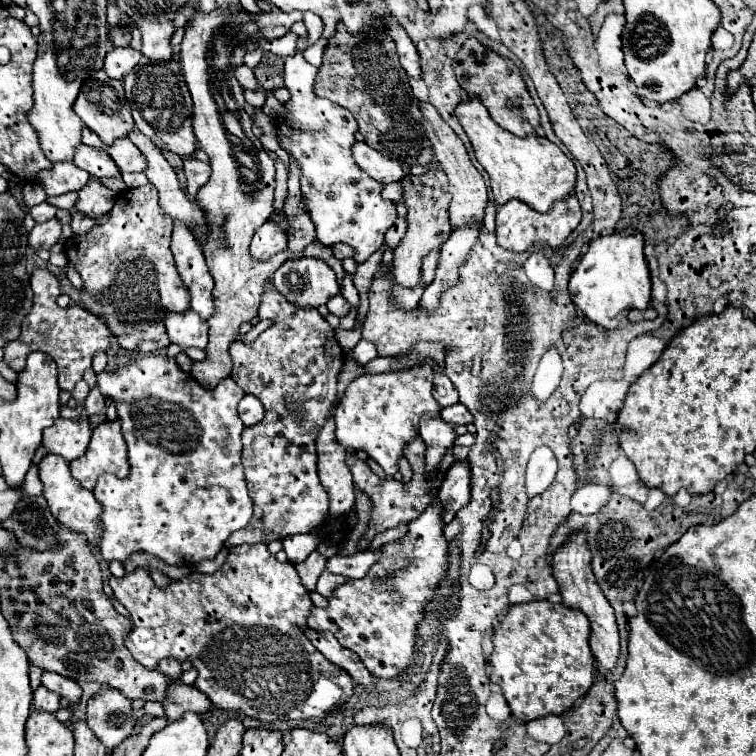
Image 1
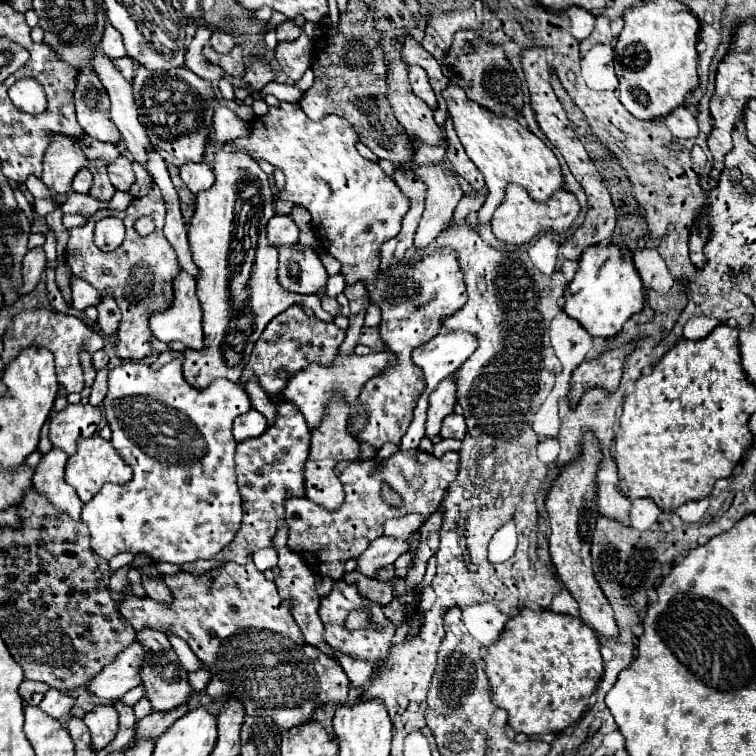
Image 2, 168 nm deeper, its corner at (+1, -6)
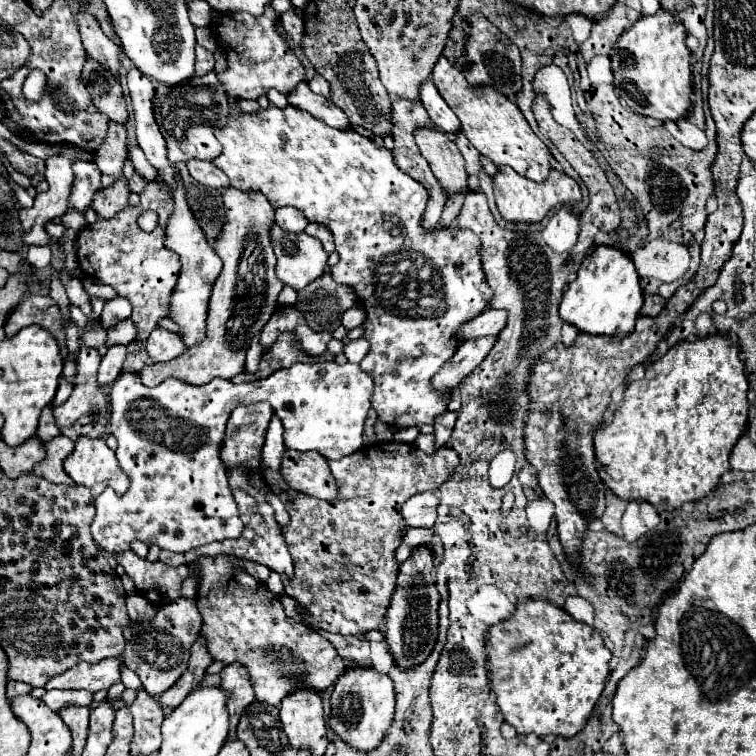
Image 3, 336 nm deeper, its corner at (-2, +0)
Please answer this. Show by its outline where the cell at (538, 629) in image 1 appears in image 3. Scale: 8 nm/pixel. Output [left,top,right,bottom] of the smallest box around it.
[487,599,611,737]

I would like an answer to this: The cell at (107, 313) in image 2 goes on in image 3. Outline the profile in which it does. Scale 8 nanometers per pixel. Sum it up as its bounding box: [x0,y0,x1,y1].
[107,319,137,345]

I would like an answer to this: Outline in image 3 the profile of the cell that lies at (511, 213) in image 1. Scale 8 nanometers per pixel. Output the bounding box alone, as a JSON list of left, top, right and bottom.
[493,167,581,223]

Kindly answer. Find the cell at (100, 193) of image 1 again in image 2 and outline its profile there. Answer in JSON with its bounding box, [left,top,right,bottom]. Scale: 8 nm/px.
[88,163,114,201]

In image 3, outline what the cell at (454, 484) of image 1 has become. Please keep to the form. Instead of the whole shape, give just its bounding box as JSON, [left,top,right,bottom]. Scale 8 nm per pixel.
[385,547,439,669]

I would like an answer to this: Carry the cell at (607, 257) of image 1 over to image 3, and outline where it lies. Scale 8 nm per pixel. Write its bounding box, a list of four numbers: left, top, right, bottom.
[559,247,643,337]

